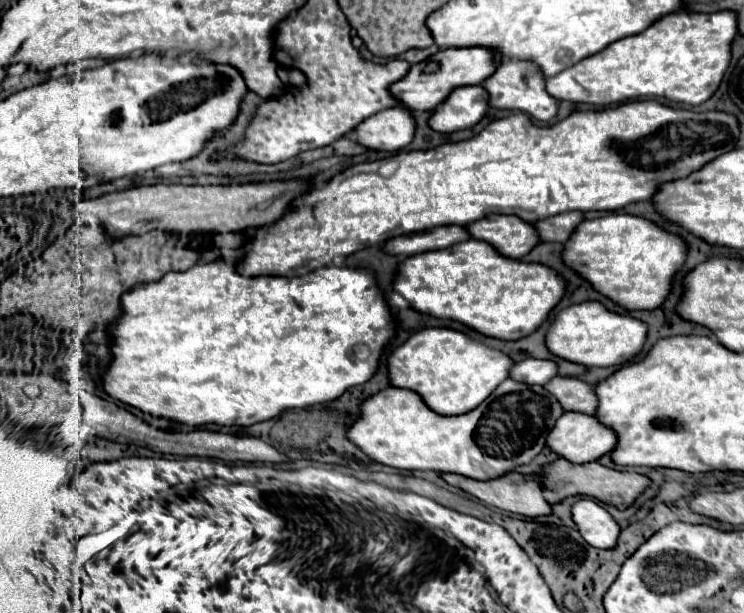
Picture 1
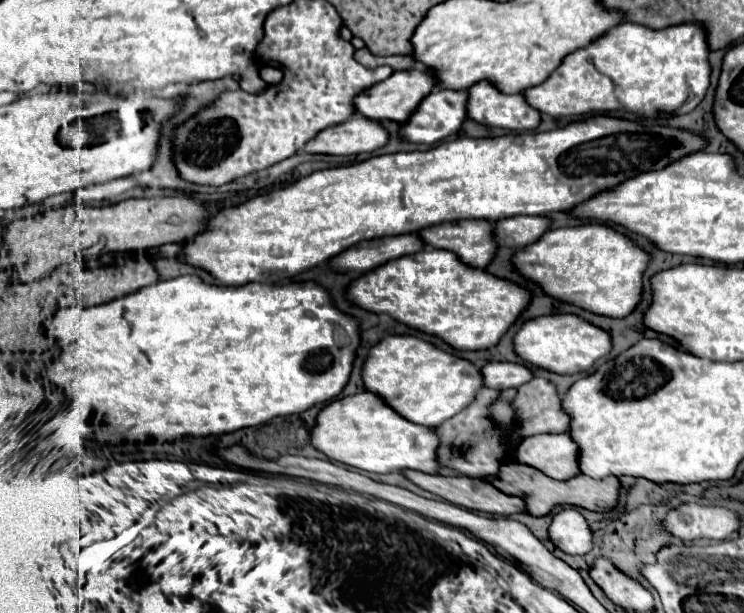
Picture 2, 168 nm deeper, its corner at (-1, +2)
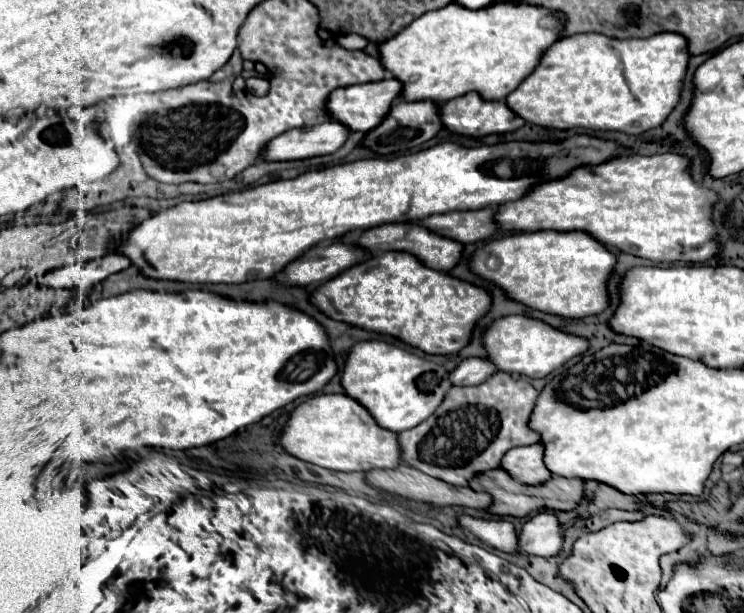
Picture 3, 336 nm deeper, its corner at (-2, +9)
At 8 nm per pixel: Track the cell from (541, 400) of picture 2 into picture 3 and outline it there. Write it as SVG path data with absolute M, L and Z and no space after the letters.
M499 372L479 386L453 386L447 394L447 400L443 400L443 406L439 406L439 410L435 410L431 418L399 434L399 442L403 448L403 464L413 466L417 470L425 470L425 474L451 482L453 486L467 486L479 472L499 468L501 458L507 450L541 442L541 434L537 434L529 426L537 398L539 390L531 386L527 378L513 380L507 372Z

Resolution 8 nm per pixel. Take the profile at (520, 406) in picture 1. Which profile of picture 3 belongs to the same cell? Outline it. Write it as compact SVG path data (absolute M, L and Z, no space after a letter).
M321 394L301 402L291 414L291 420L281 436L281 444L289 454L301 460L343 472L395 468L401 464L403 456L399 434L379 426L375 418L371 418L369 410L359 406L359 402L347 394Z

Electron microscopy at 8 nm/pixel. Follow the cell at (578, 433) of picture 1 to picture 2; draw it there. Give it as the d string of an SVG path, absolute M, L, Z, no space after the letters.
M568 433L534 435L518 445L516 461L546 473L550 479L566 481L578 473L578 445Z

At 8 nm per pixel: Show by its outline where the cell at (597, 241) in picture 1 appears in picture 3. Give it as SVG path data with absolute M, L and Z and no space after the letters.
M539 230L509 234L479 248L471 260L471 270L501 286L509 298L565 318L583 318L609 308L607 282L615 270L617 254L603 242L581 230L555 232Z

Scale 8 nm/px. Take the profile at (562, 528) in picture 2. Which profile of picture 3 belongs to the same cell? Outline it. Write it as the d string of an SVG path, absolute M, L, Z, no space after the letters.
M553 512L533 516L521 530L519 546L531 556L555 556L563 548L561 522Z

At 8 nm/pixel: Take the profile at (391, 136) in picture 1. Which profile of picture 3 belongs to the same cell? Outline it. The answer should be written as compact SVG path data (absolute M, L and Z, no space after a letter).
M327 120L319 126L301 126L299 130L289 130L281 134L267 146L265 160L303 160L311 156L325 156L337 152L345 140L349 138L351 130L337 122Z

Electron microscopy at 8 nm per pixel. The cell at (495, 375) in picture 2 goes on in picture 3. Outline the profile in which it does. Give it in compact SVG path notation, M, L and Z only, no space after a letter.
M465 358L453 372L451 382L455 386L471 386L487 382L493 374L497 374L497 366L487 358Z

